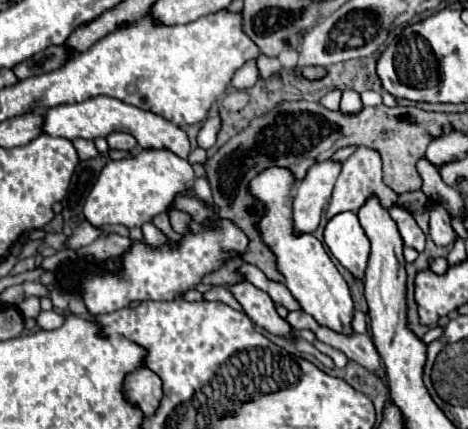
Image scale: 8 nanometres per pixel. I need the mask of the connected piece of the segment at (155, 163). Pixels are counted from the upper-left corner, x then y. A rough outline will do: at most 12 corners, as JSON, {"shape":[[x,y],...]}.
{"shape":[[187,160],[109,162],[85,200],[93,226],[141,226],[191,186]]}

